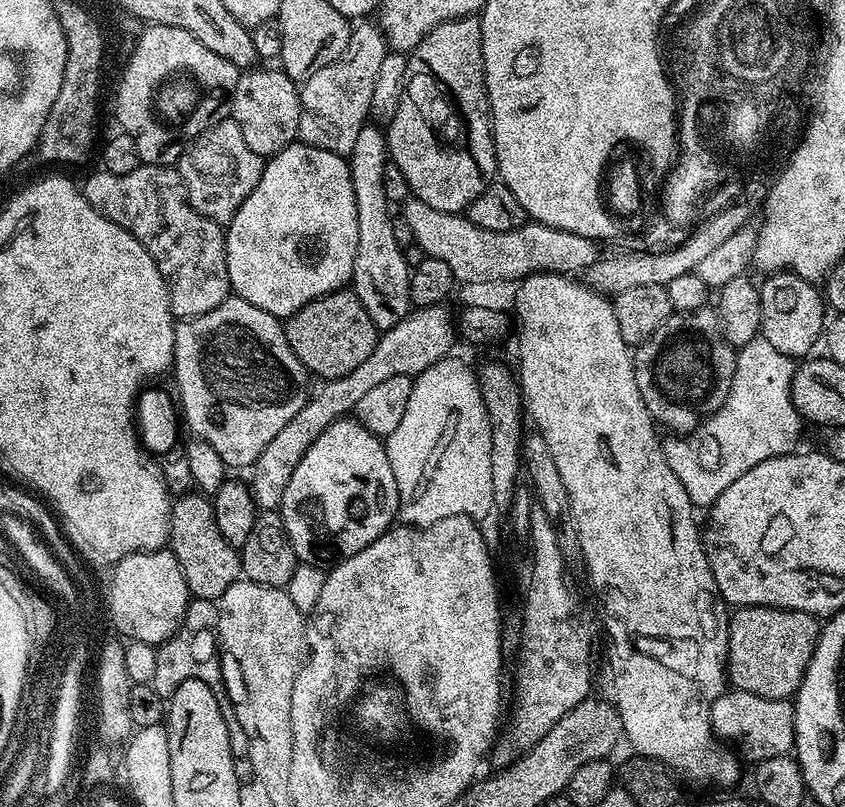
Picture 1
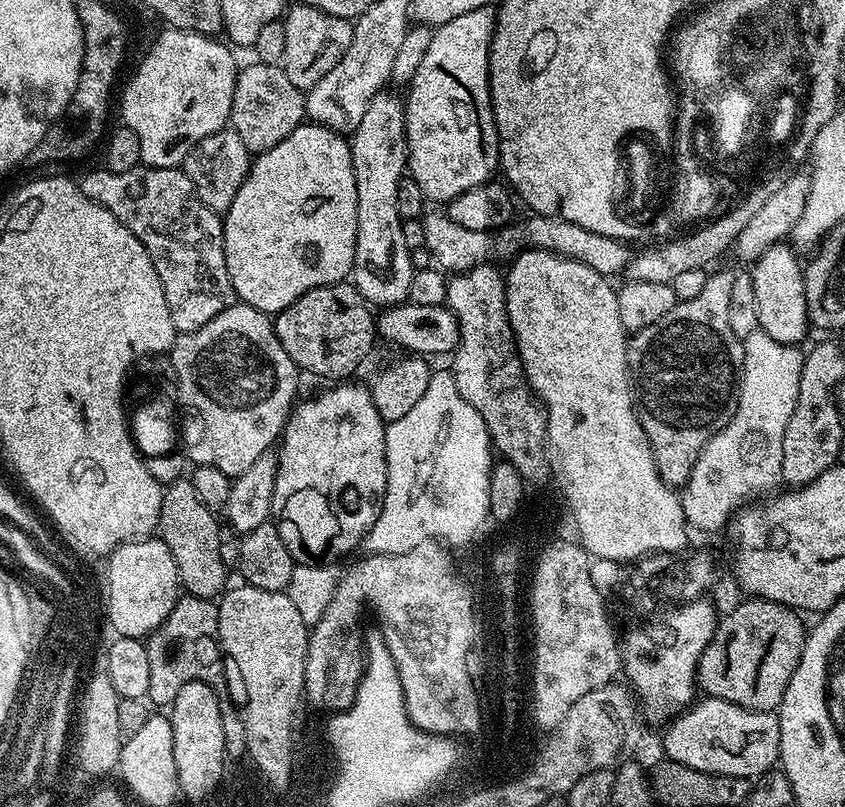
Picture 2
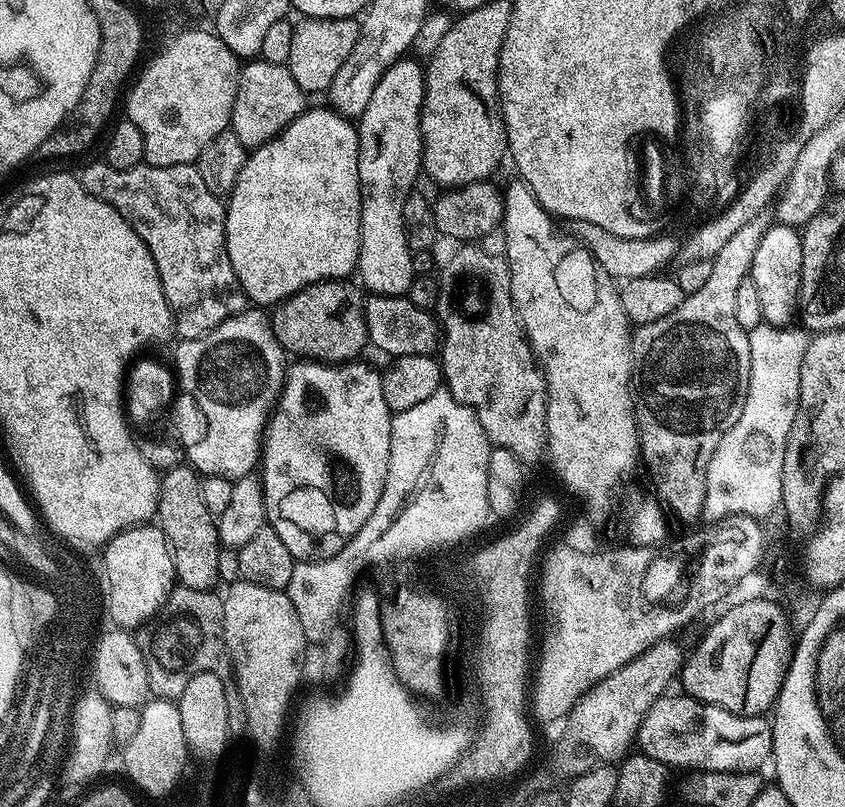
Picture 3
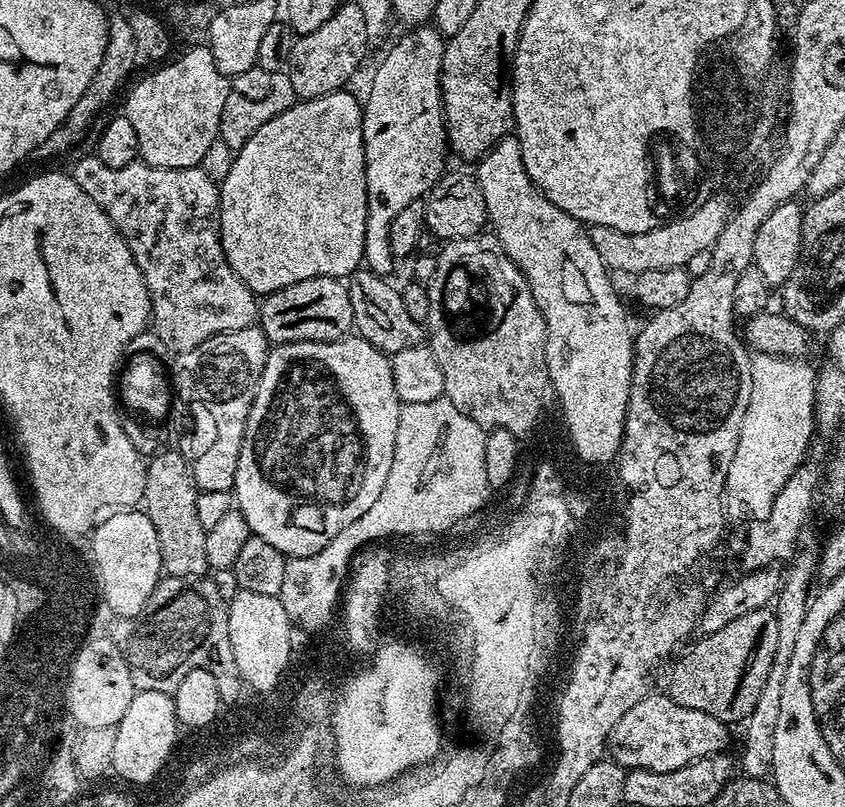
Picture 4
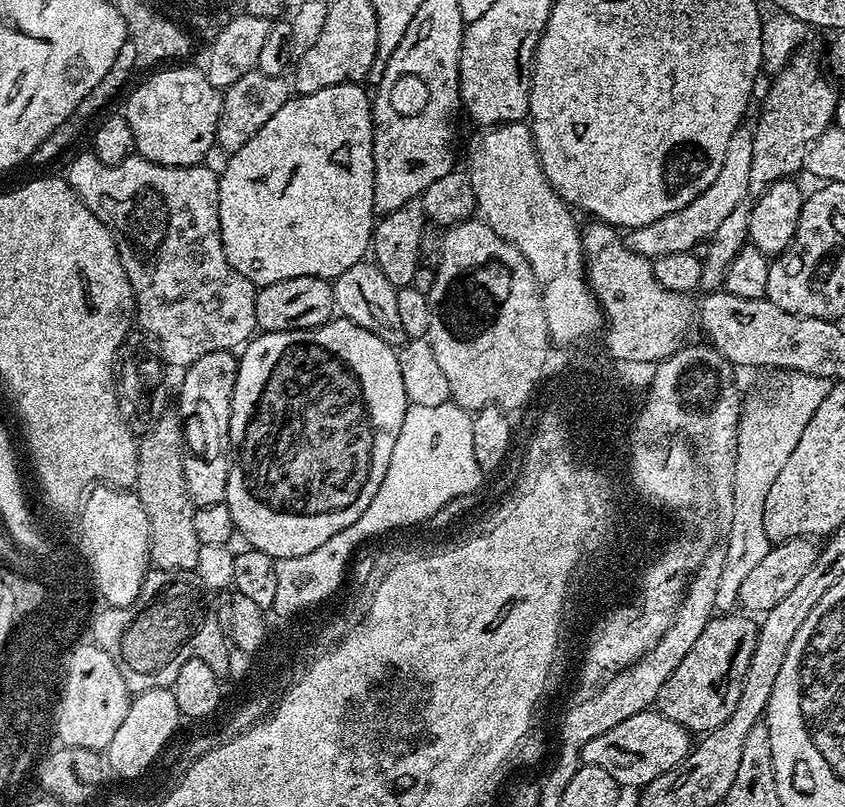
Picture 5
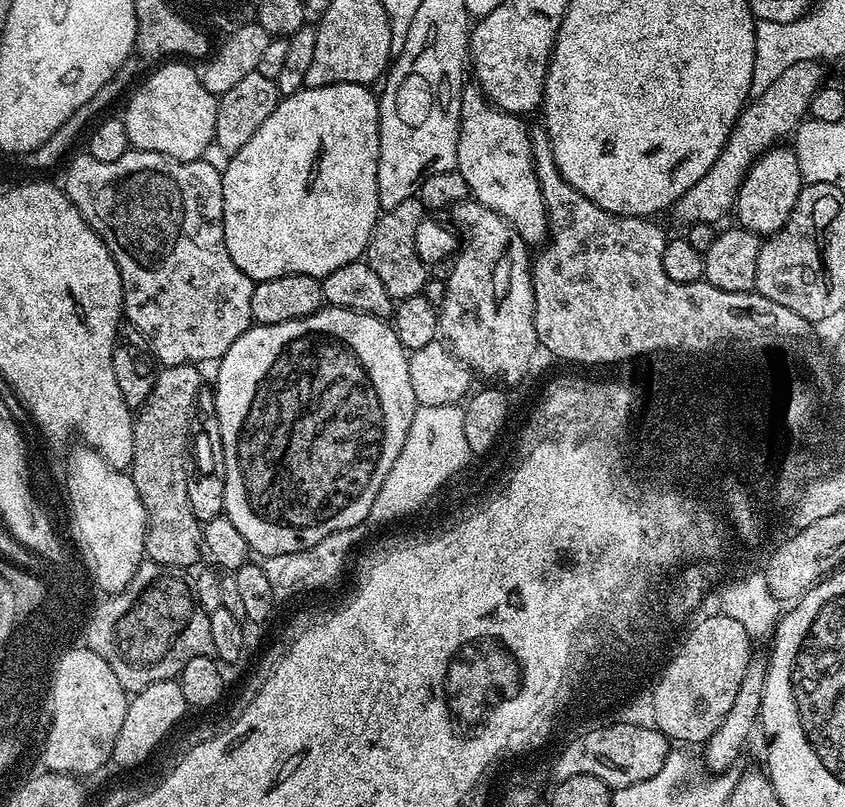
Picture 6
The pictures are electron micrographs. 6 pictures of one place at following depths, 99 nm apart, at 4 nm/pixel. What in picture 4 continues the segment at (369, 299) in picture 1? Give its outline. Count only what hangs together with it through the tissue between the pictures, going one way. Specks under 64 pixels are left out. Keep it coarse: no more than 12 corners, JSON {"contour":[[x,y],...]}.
{"contour":[[416,26],[363,101],[367,271],[449,155],[445,37]]}

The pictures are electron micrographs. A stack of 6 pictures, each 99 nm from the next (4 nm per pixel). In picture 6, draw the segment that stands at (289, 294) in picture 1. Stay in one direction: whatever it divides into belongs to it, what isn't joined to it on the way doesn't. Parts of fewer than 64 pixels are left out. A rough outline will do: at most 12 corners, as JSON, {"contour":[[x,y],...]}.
{"contour":[[301,88],[222,174],[253,282],[368,251],[380,106]]}

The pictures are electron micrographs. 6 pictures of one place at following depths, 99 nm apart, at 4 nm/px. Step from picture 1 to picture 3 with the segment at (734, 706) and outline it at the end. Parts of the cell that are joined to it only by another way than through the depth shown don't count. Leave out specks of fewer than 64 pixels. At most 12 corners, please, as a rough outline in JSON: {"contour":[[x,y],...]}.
{"contour":[[687,694],[658,697],[641,753],[669,769],[754,772],[772,725]]}

